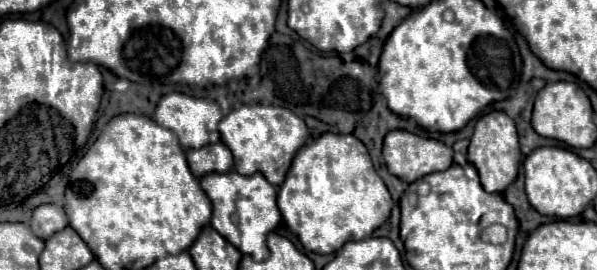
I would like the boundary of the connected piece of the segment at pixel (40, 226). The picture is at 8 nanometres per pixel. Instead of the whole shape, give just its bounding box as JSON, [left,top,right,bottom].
[29,205,67,239]

